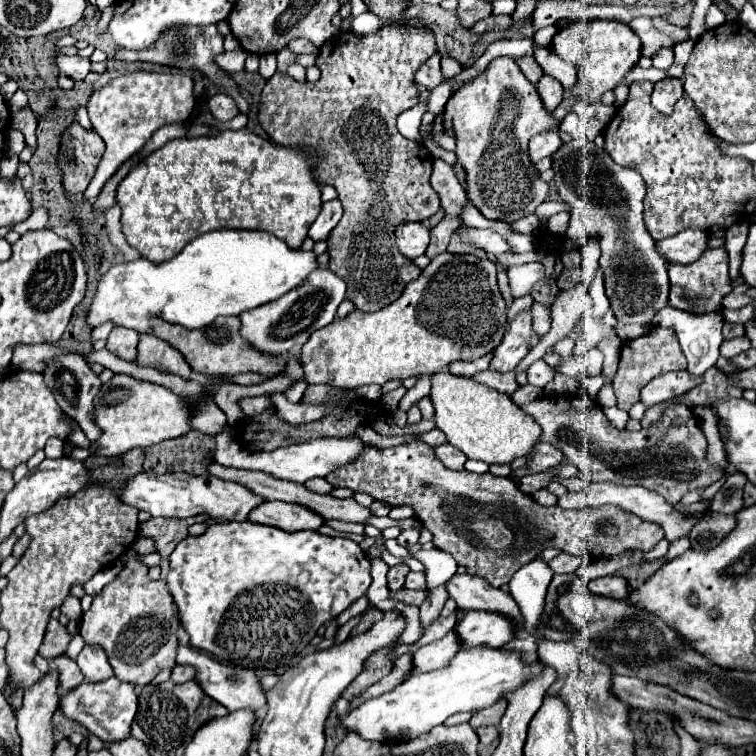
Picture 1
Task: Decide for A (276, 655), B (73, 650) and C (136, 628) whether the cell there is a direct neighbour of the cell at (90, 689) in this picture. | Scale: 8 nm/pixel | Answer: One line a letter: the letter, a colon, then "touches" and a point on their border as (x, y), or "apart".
A: apart
B: apart
C: touches (126, 681)

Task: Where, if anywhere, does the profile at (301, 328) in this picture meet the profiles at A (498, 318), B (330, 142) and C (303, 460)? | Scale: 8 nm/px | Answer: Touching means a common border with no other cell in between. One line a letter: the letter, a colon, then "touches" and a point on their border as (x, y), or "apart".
A: touches (307, 340)
B: touches (341, 279)
C: apart

